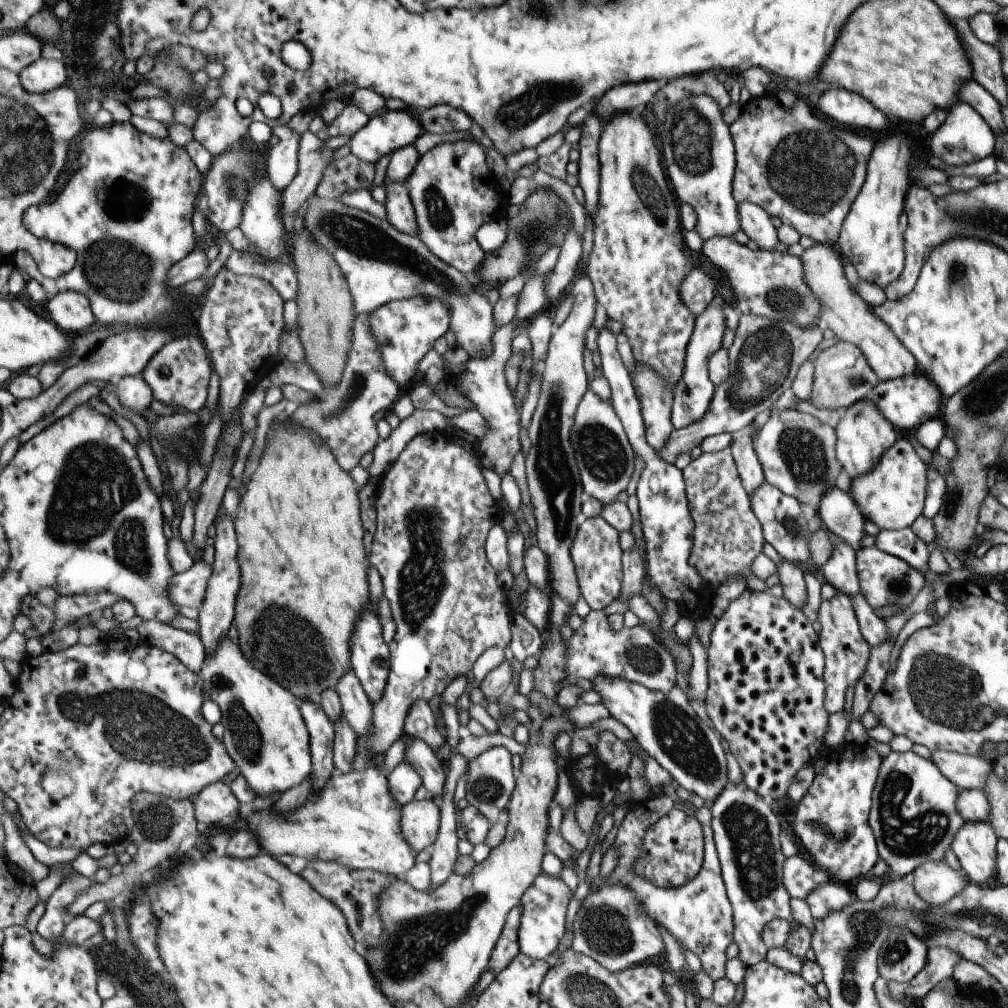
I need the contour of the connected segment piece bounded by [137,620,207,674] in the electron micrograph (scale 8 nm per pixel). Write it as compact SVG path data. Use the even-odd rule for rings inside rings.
M152 620L143 622L137 631L140 641L175 653L189 668L200 674L207 650L199 628L194 632L176 630L167 623Z

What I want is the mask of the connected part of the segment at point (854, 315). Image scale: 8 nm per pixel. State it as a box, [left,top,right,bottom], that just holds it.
[798,243,918,381]

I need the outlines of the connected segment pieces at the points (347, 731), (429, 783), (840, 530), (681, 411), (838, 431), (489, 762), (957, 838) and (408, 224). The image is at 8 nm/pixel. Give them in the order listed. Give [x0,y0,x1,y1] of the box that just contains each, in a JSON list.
[[334,715,358,772],[406,734,448,802],[816,486,866,552],[670,291,727,429],[834,399,895,478],[465,747,516,825],[950,821,997,886],[385,180,419,237]]

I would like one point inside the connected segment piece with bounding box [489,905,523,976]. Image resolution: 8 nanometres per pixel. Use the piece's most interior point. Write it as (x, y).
(508, 947)

